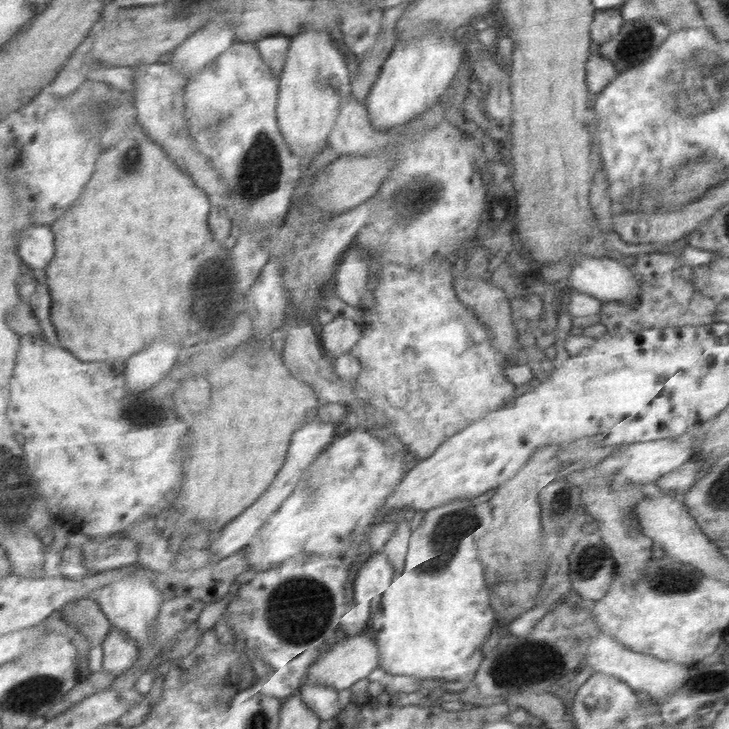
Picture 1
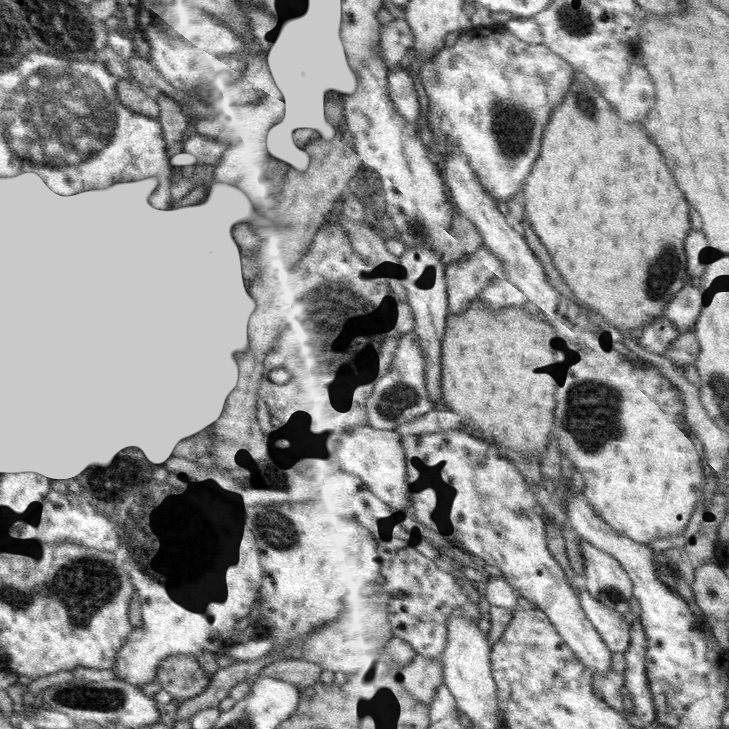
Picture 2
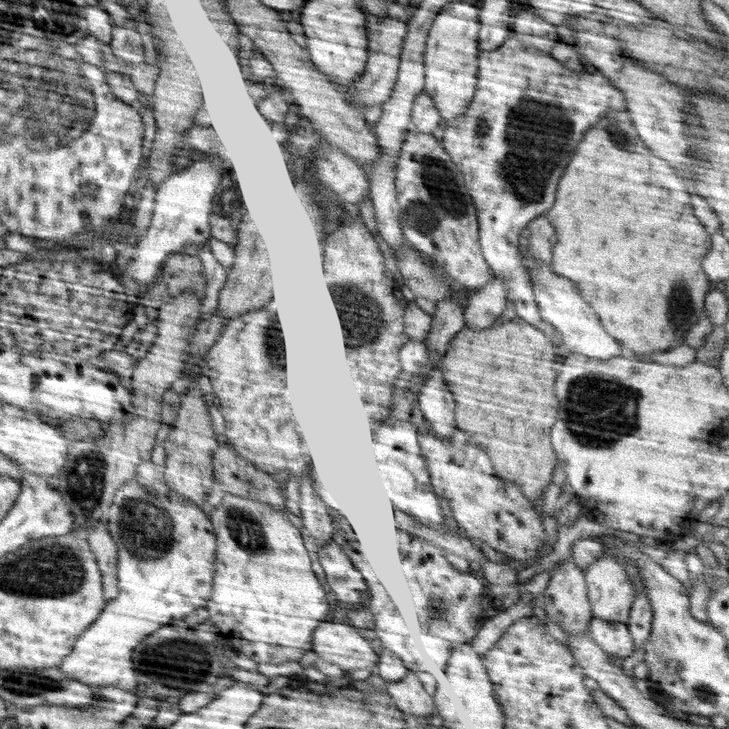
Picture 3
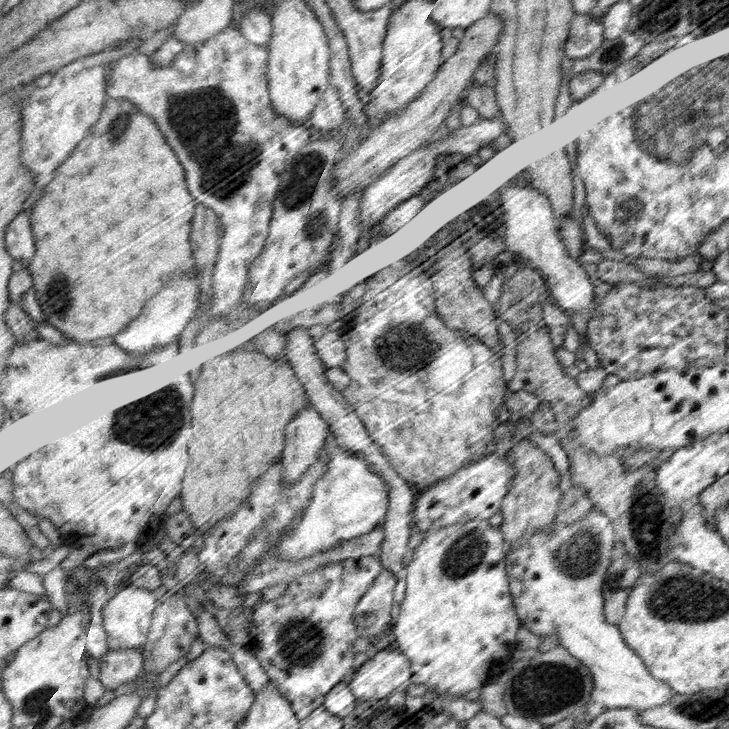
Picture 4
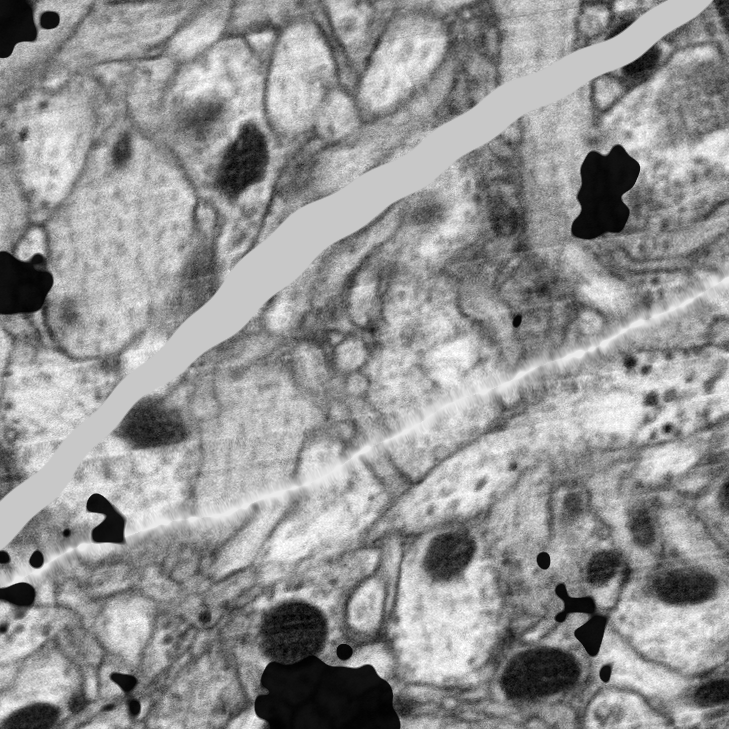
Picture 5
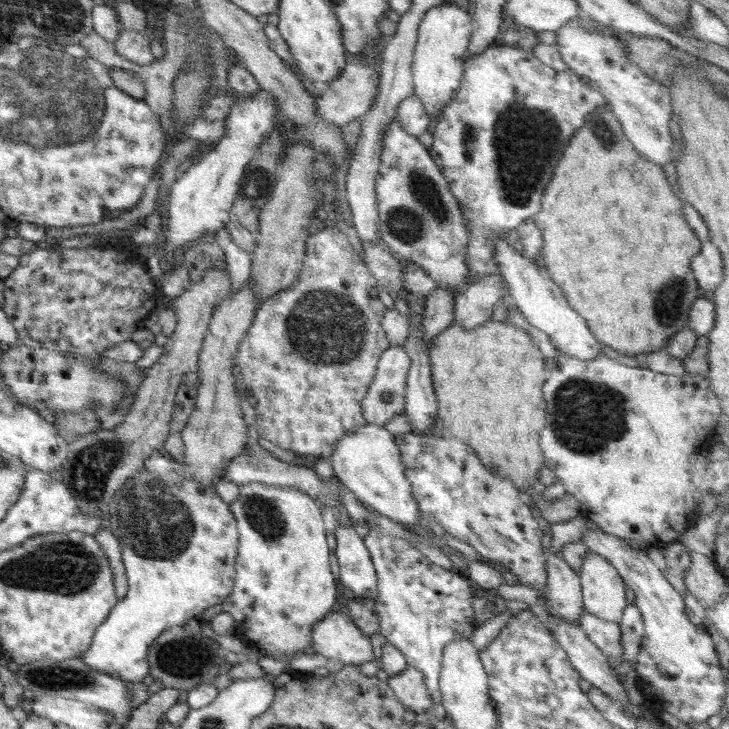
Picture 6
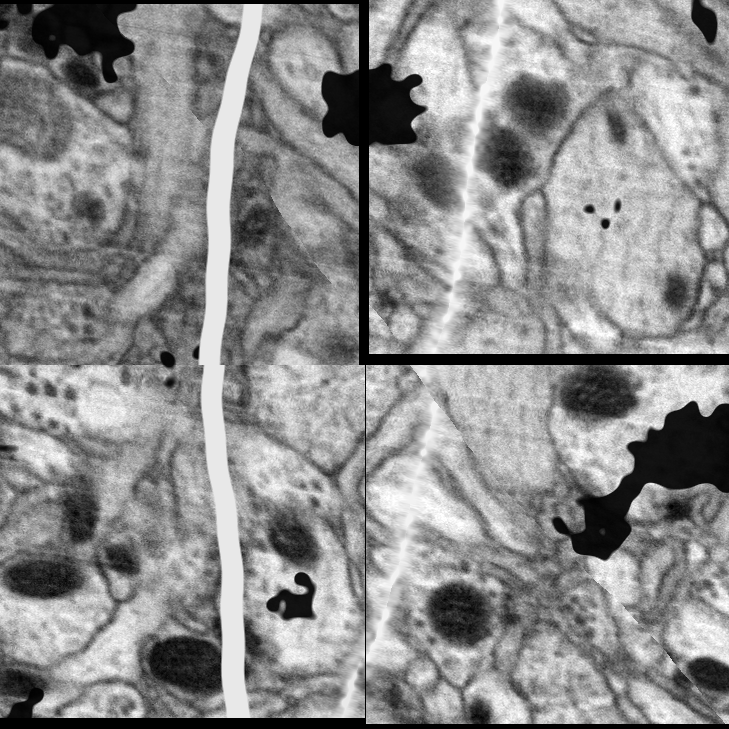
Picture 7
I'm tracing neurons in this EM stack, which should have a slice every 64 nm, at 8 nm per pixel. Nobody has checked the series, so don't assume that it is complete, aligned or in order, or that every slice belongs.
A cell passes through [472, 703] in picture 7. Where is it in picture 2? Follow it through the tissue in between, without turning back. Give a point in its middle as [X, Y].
[467, 656]

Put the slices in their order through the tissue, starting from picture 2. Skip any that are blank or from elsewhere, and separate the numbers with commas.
2, 6, 3, 4, 7, 5, 1

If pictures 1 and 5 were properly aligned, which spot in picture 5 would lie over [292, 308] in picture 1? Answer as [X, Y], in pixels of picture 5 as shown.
[304, 331]

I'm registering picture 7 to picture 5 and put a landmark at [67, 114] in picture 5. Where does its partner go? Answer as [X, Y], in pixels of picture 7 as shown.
[671, 97]

